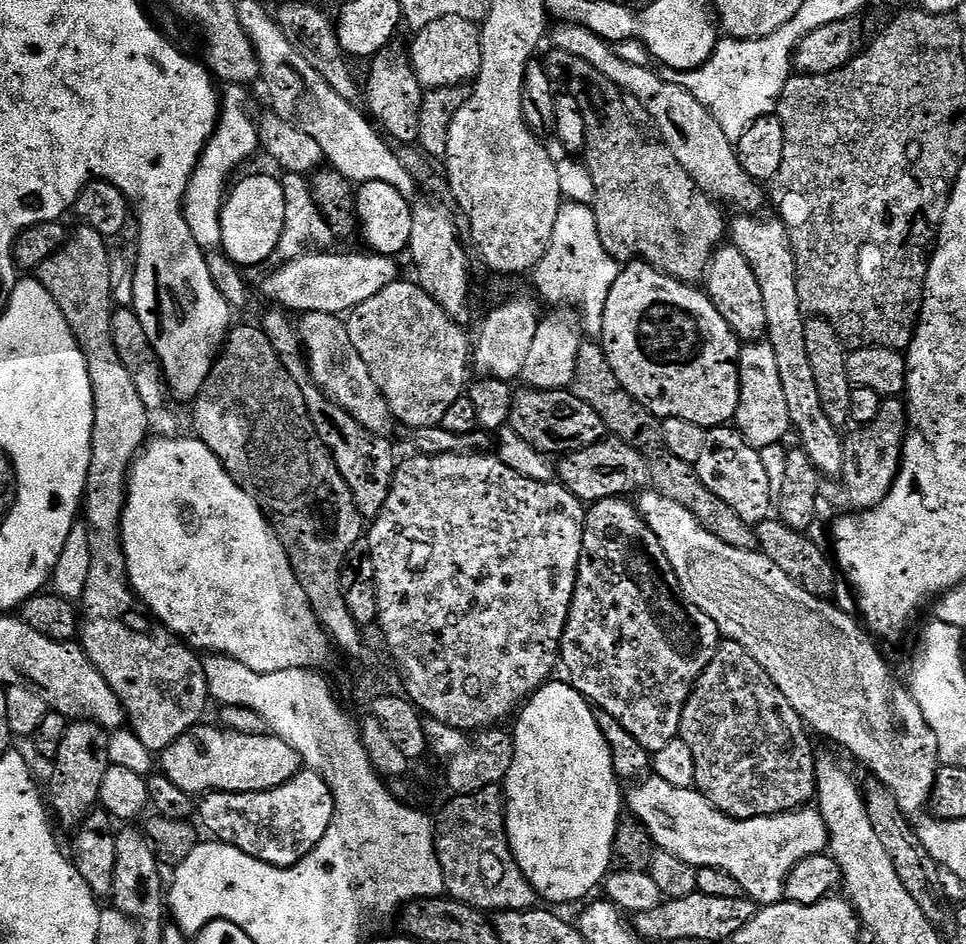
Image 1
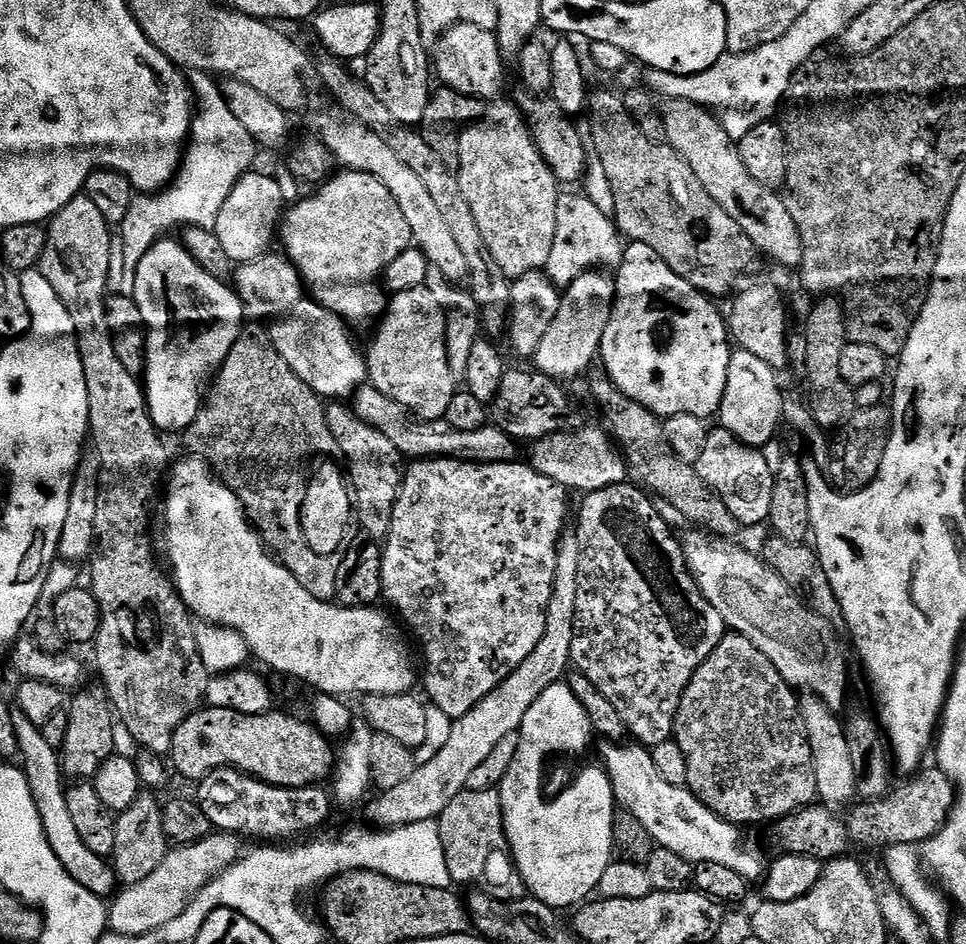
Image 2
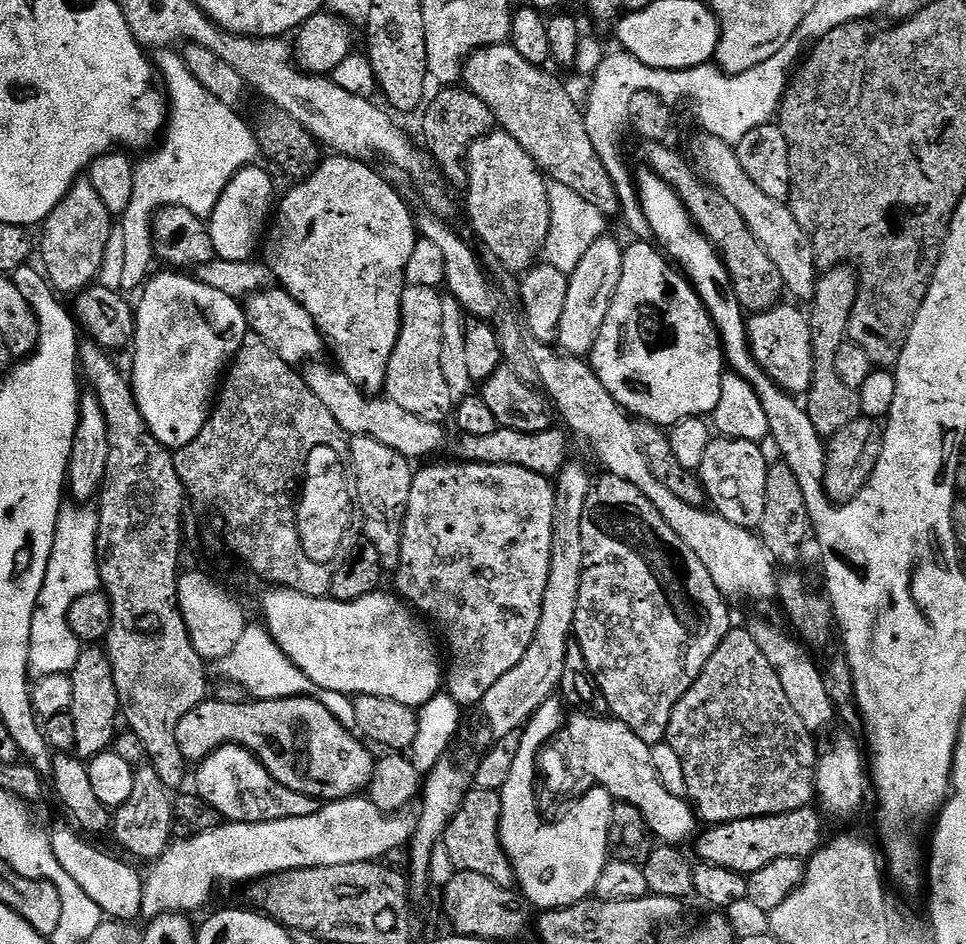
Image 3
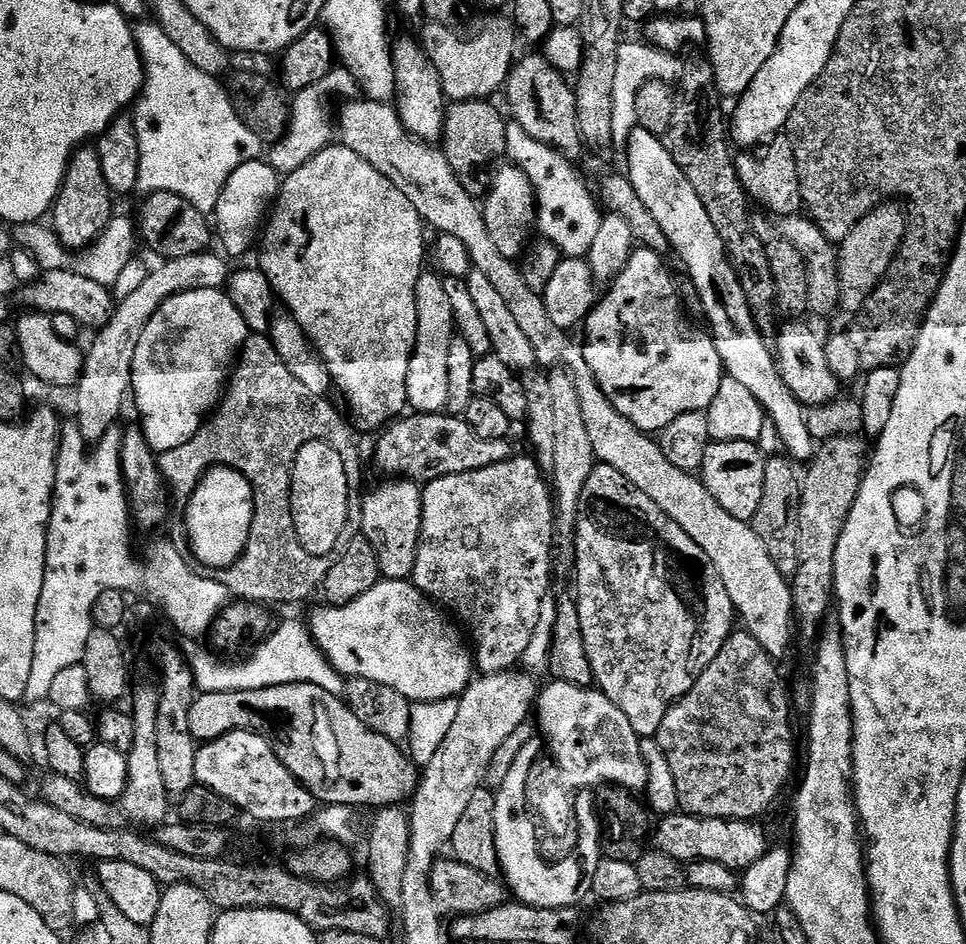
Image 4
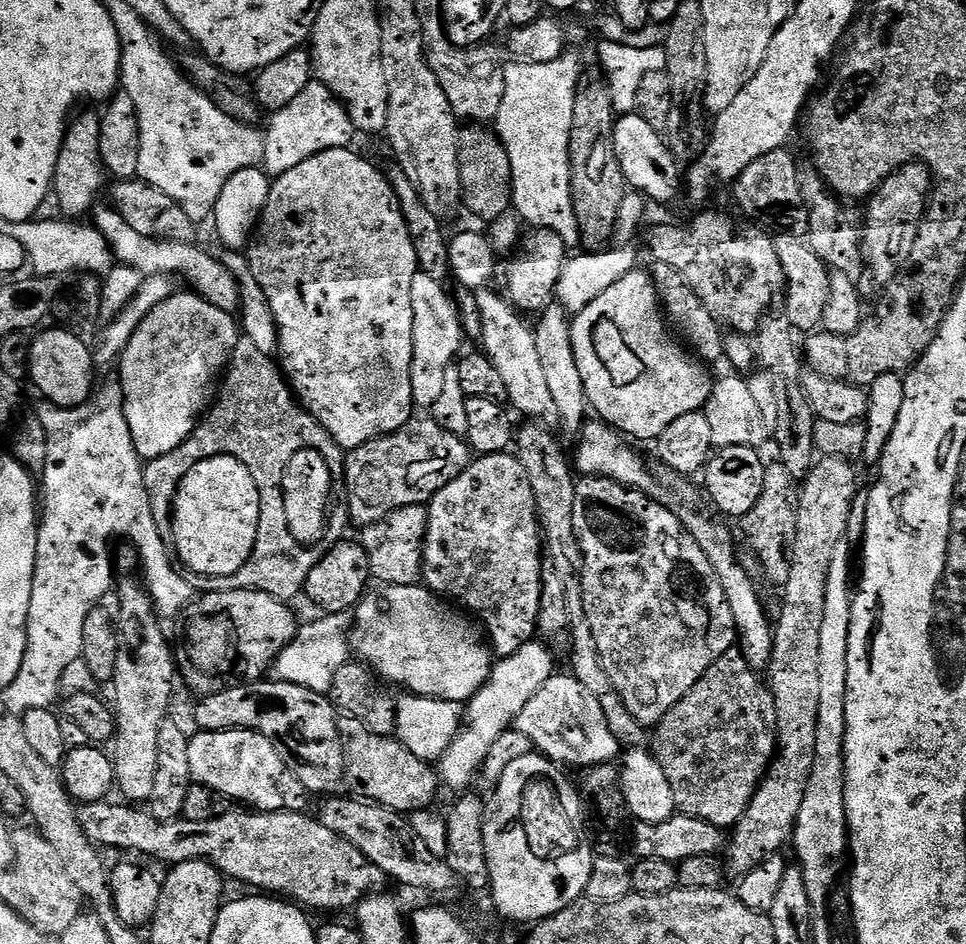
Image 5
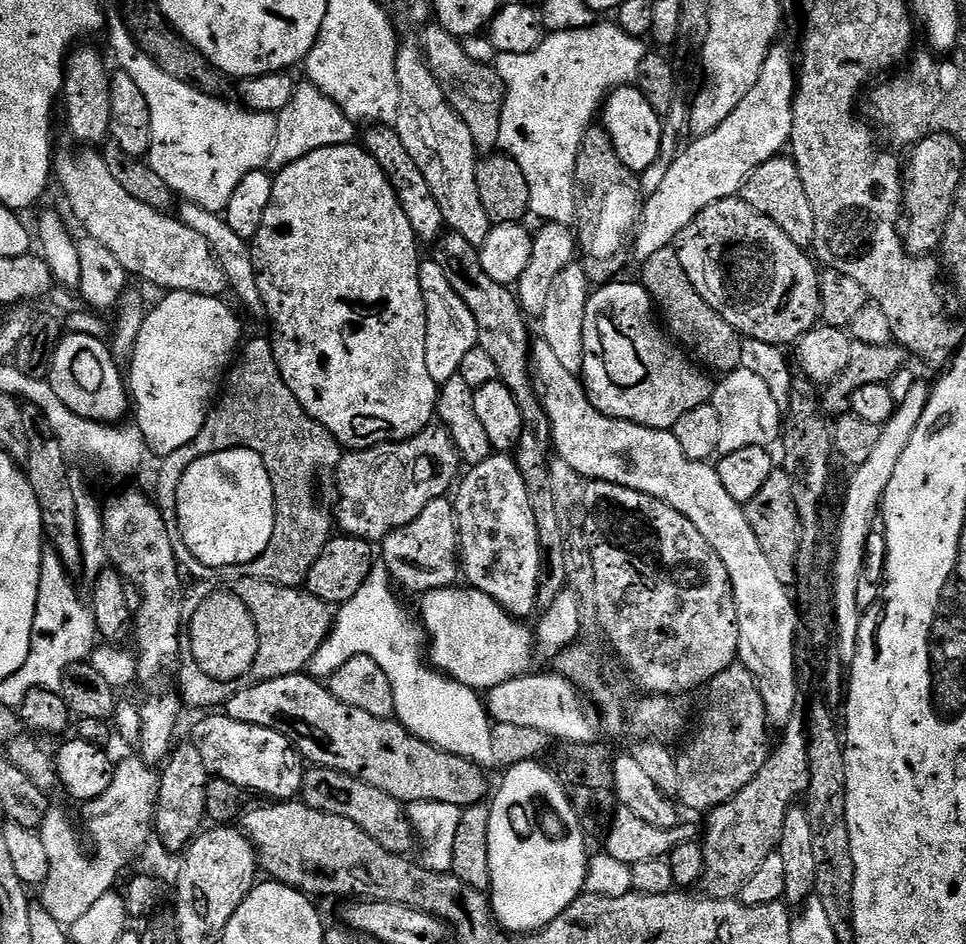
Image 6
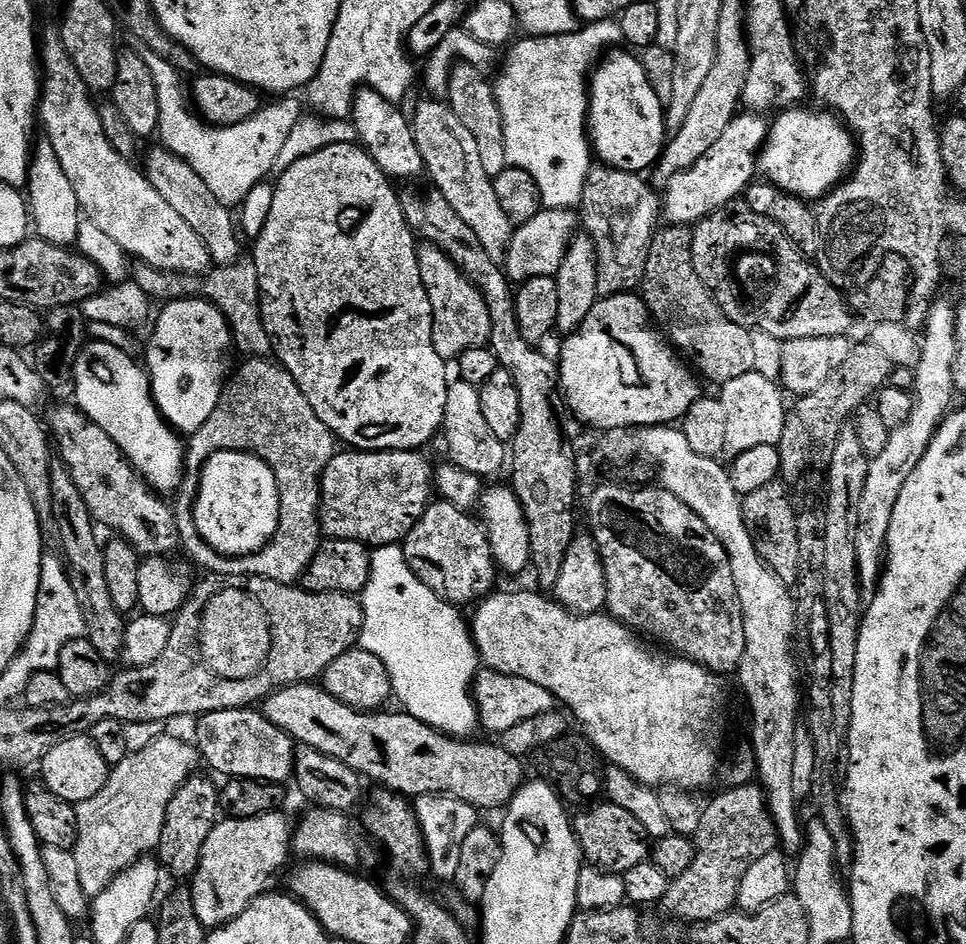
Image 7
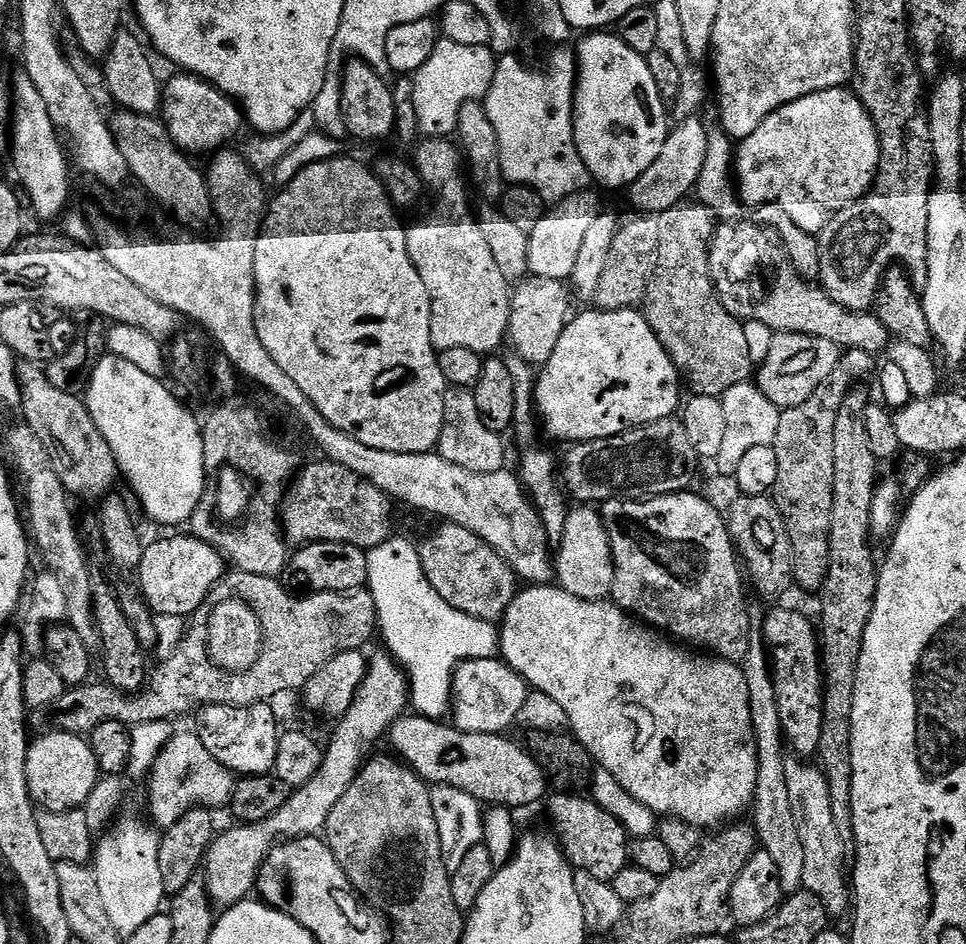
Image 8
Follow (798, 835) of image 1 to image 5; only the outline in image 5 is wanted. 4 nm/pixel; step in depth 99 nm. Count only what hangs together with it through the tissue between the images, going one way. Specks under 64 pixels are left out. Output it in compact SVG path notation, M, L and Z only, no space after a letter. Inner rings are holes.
M556 674L525 706L515 727L528 735L543 755L557 762L577 764L580 770L593 768L595 764L611 764L616 758L612 756L621 755L622 743L599 698L572 674Z

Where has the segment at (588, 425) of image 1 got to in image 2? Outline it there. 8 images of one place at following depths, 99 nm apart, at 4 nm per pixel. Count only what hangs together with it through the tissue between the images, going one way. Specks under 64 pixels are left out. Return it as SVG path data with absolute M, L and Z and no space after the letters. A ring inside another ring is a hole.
M537 370L505 371L500 388L490 406L493 425L516 442L531 442L554 433L576 432L585 427L583 414L570 402L559 381Z

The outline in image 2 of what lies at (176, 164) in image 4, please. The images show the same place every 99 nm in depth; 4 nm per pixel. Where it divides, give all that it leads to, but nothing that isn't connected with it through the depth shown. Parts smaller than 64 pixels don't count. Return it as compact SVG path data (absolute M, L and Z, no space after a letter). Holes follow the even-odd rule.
M189 71L186 79L198 107L192 118L190 139L183 149L176 175L167 188L155 194L137 195L130 206L130 214L126 214L126 218L118 226L125 263L122 288L119 292L122 296L132 297L138 262L142 262L144 255L156 245L157 240L171 233L168 232L171 228L182 224L185 229L215 229L222 206L230 197L235 184L255 165L252 163L256 160L258 145L227 109L221 85L206 72Z

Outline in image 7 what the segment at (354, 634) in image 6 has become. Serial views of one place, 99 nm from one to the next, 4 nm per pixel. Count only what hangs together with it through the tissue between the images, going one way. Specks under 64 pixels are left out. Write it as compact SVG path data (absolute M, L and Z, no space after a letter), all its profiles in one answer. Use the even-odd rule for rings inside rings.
M394 544L377 548L371 553L368 580L358 603L362 613L358 629L359 647L374 654L374 658L386 666L392 680L392 695L397 701L400 699L399 707L435 731L457 739L471 737L472 732L477 731L479 717L468 685L473 683L478 671L478 653L469 627L465 621L464 624L460 621L456 613L459 611L410 575L401 549Z

